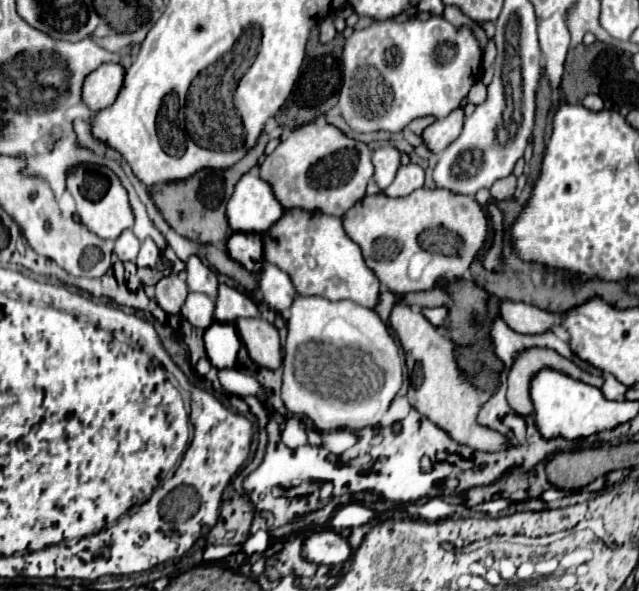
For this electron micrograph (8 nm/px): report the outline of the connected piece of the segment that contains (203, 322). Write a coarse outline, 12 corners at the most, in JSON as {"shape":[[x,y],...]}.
{"shape":[[190,292],[180,314],[192,326],[214,324],[214,300]]}

